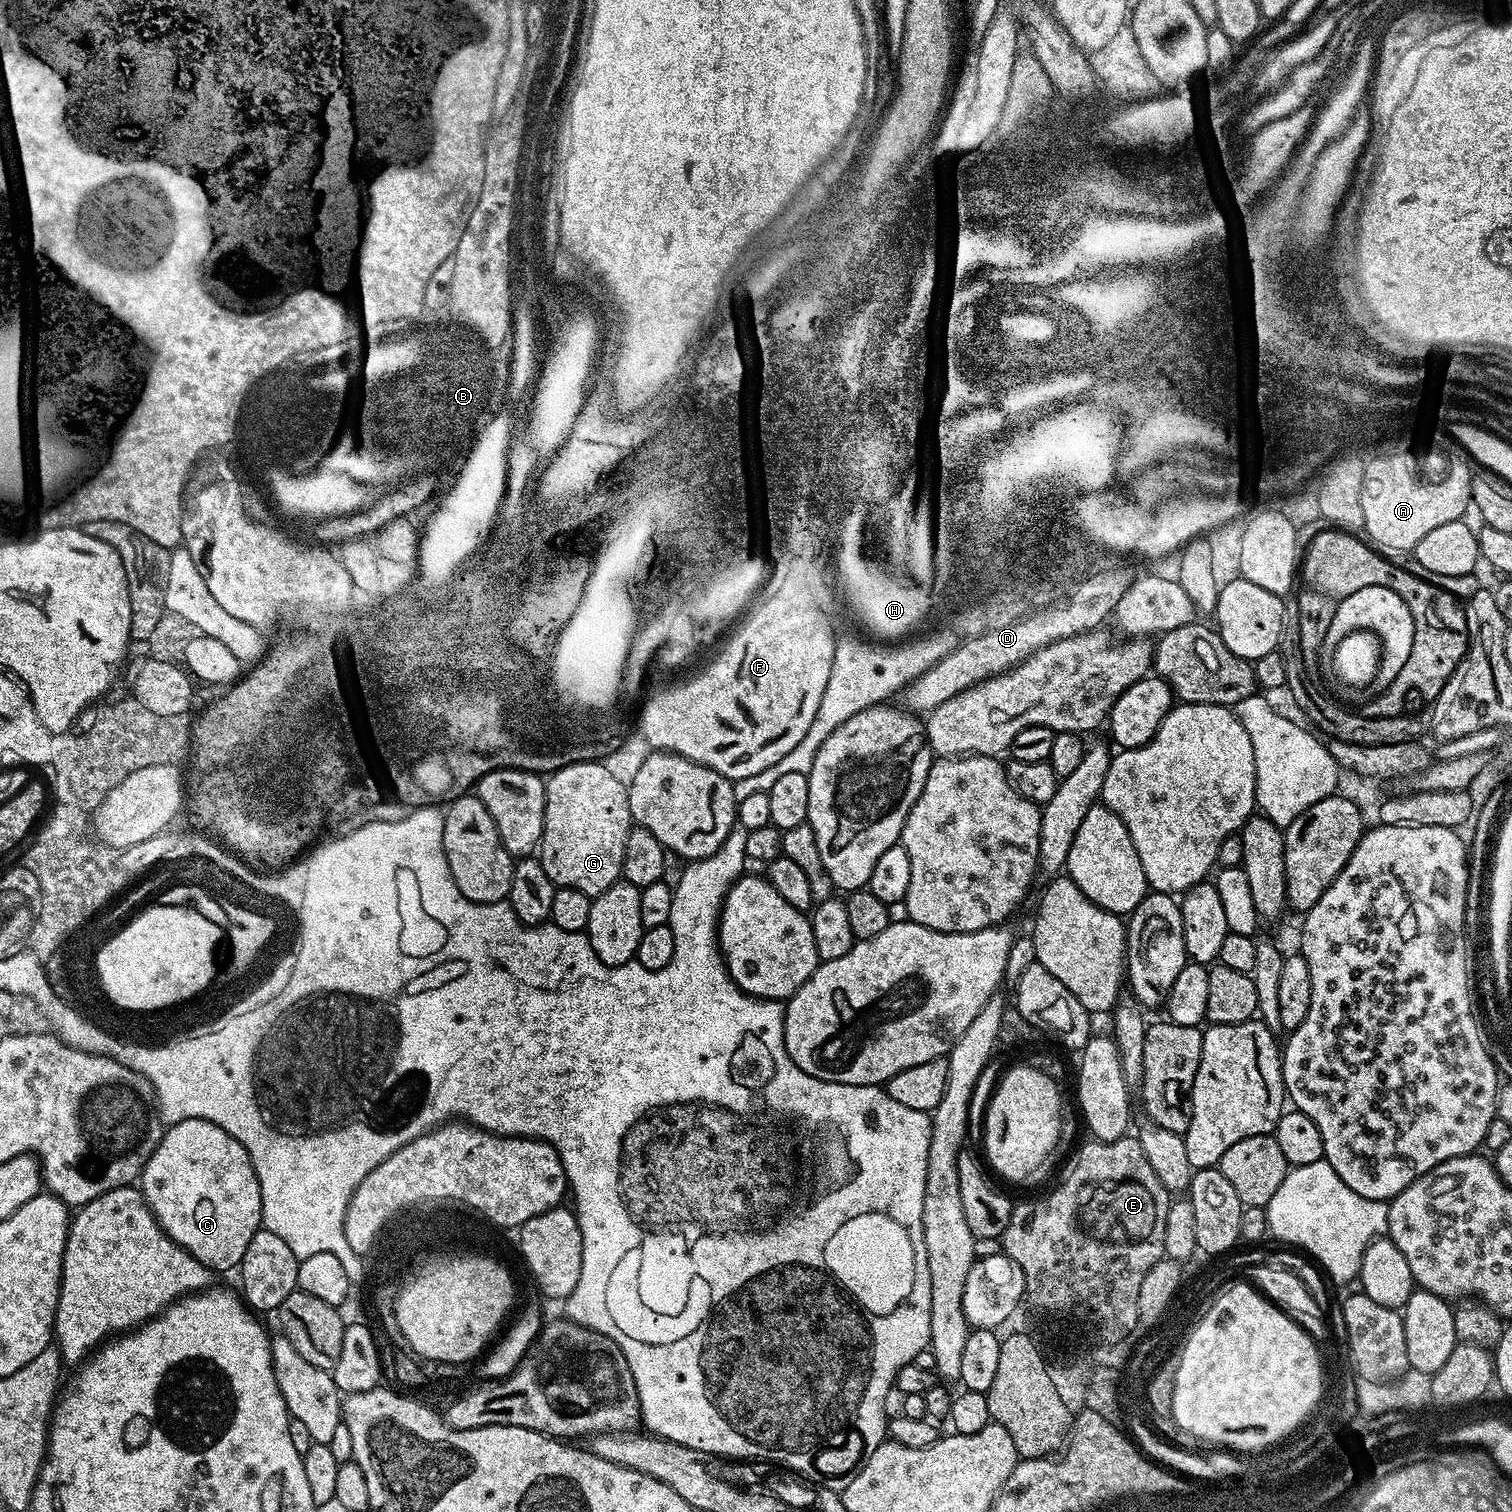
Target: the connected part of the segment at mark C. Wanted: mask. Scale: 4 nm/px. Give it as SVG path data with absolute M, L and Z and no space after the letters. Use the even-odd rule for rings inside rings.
M190 1118L167 1125L138 1187L167 1236L216 1274L239 1269L250 1238L262 1227L262 1190L250 1154L214 1122Z

